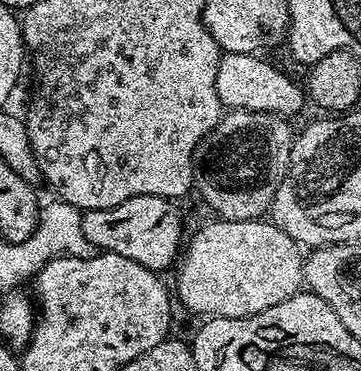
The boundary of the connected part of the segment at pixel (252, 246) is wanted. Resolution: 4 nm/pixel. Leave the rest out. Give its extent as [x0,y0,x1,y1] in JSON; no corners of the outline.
[177,219,304,318]

